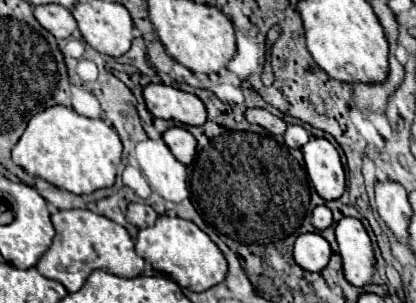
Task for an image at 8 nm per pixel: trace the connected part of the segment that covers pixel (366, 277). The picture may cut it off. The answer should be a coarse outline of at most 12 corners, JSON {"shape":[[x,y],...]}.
{"shape":[[338,221],[344,279],[374,283],[376,257],[362,221]]}

